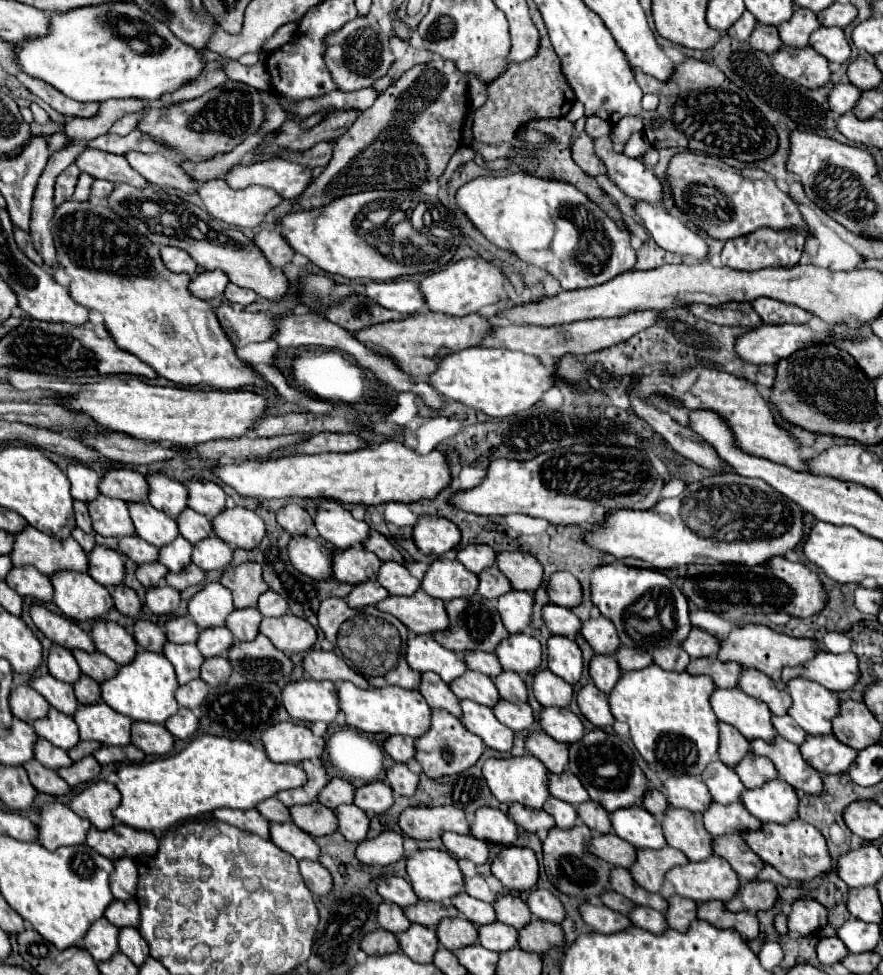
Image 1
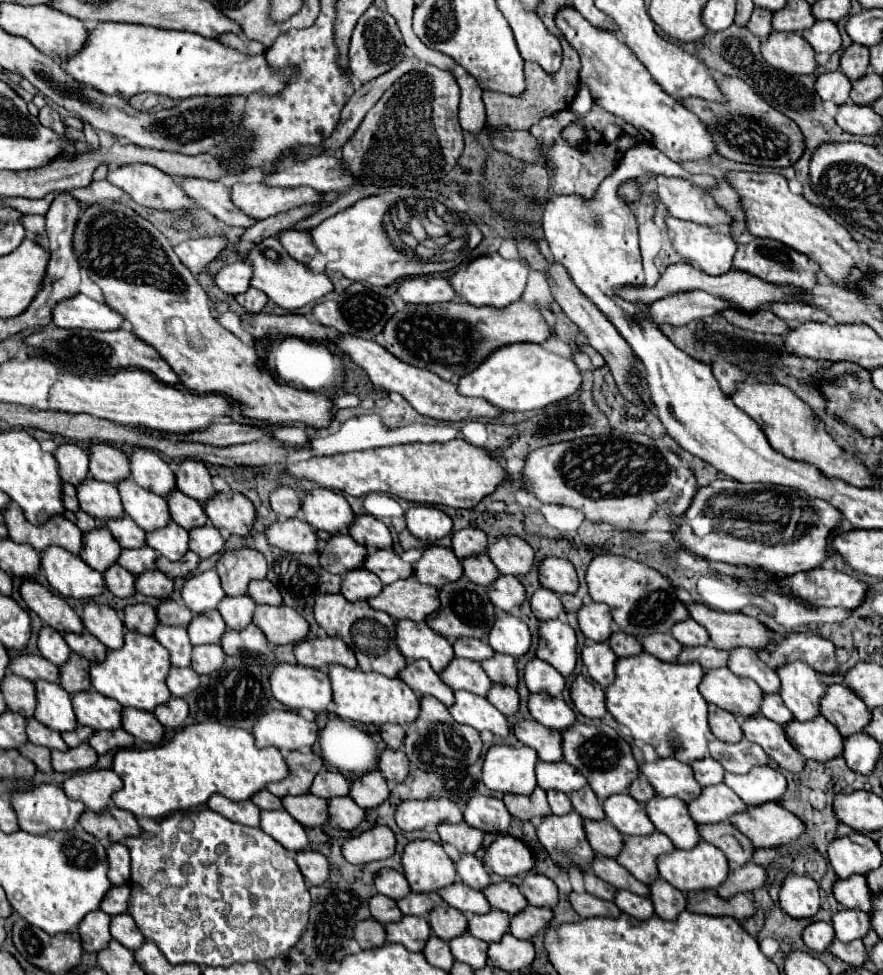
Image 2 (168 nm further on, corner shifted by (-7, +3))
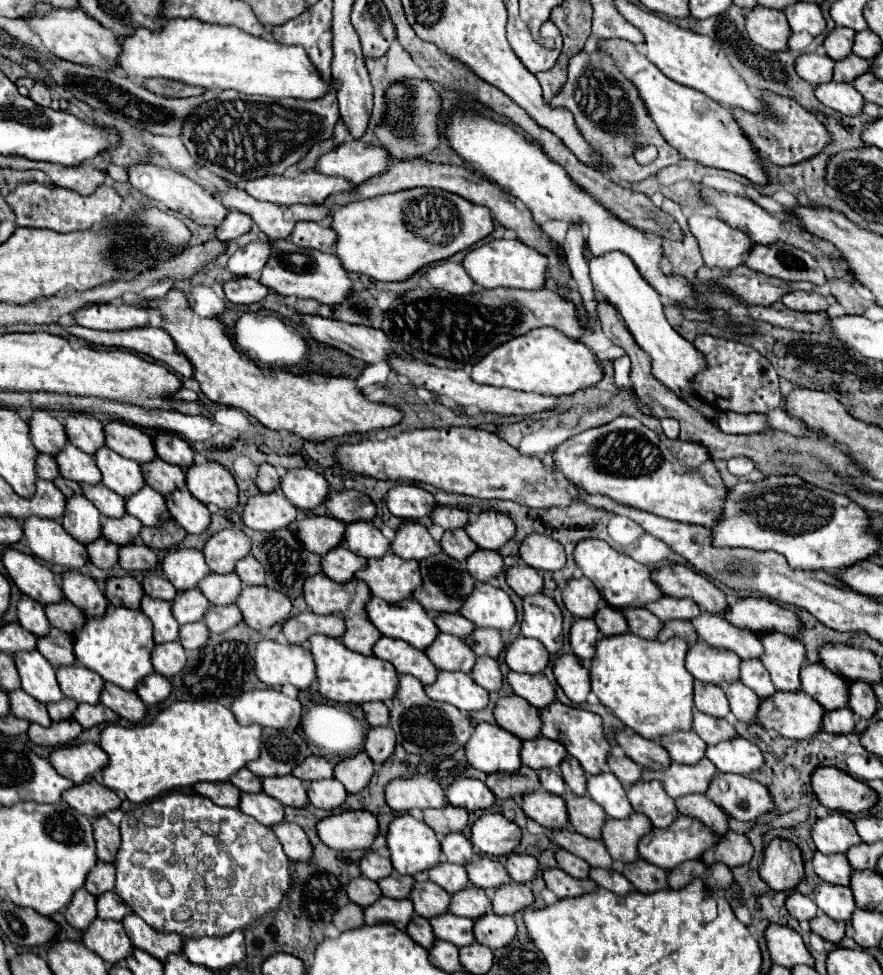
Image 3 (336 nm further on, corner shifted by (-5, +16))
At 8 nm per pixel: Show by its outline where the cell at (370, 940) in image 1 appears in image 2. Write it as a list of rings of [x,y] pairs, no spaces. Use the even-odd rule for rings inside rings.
[[[375,919],[359,921],[355,925],[353,937],[361,945],[361,949],[375,949],[375,947],[385,945],[385,927]]]

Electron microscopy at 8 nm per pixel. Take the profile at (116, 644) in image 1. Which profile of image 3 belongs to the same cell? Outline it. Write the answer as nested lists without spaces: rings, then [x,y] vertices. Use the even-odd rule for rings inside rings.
[[[71,570],[63,572],[61,590],[63,590],[63,596],[71,604],[75,604],[85,616],[101,616],[109,606],[99,586],[81,572],[71,572]]]

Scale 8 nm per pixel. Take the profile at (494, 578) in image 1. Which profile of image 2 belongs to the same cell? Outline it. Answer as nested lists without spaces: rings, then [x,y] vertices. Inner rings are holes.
[[[487,553],[467,557],[463,561],[463,571],[465,571],[465,577],[469,577],[473,583],[477,583],[477,585],[481,585],[485,589],[501,575],[501,573],[497,573],[497,567],[489,561]]]

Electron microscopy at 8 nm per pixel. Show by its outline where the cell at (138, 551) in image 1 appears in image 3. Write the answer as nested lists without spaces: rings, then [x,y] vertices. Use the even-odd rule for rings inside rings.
[[[81,484],[81,492],[87,500],[91,500],[95,504],[95,508],[103,516],[119,518],[125,514],[123,498],[115,492],[111,492],[107,486],[103,486],[103,484]]]

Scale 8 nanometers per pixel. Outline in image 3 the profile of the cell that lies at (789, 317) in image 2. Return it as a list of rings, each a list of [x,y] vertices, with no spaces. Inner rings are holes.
[[[813,290],[813,292],[791,292],[791,294],[783,296],[783,304],[791,310],[797,310],[797,312],[823,312],[833,302],[835,302],[835,298],[831,294],[817,292],[817,290]]]

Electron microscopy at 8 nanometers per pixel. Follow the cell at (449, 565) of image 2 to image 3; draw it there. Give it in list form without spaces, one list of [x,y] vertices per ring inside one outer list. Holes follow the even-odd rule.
[[[409,520],[397,528],[395,538],[391,542],[391,552],[407,560],[423,560],[433,554],[439,554],[441,546],[437,544],[437,540],[431,538],[429,530],[423,524]]]

